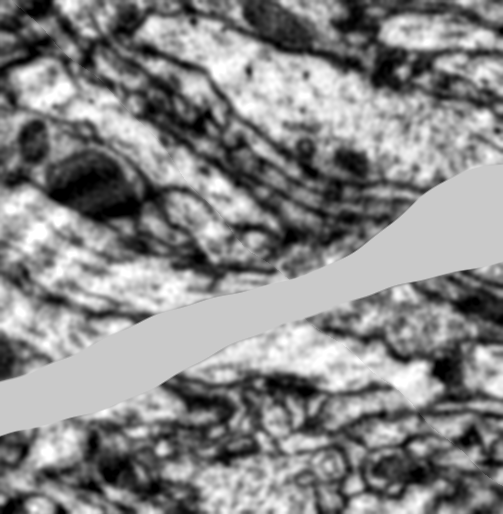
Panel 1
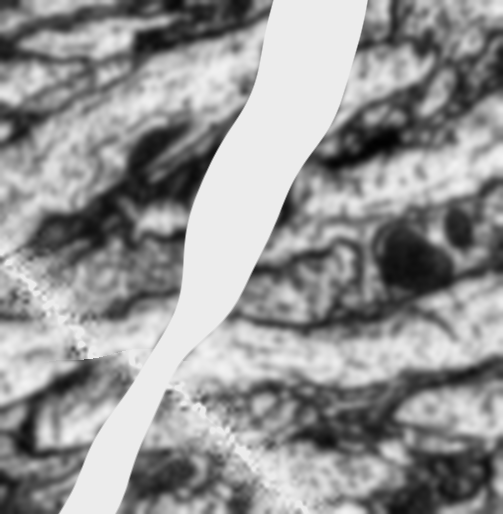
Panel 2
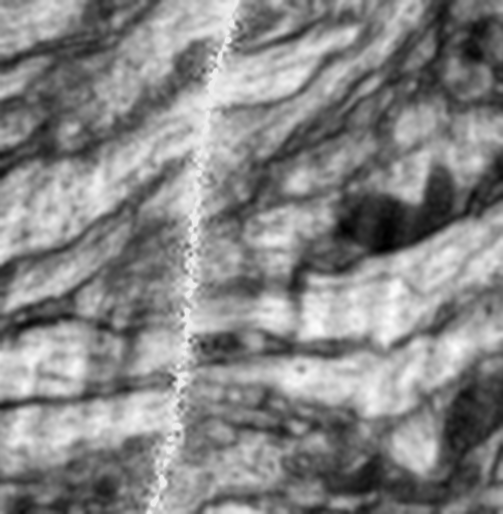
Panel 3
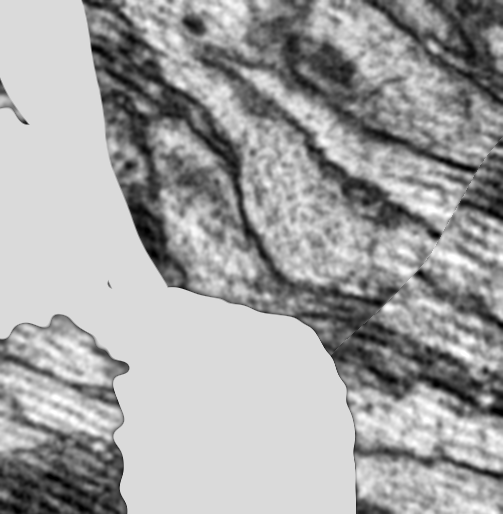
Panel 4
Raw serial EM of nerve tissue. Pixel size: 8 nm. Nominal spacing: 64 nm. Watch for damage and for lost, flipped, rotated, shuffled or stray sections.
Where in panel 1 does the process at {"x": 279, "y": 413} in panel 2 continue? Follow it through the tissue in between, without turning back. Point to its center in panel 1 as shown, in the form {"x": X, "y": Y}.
{"x": 273, "y": 418}

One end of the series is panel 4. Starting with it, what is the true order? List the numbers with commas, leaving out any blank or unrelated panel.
4, 3, 1, 2

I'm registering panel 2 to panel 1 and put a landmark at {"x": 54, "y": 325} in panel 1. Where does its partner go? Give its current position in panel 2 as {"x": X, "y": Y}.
{"x": 496, "y": 401}

